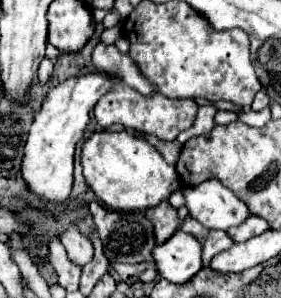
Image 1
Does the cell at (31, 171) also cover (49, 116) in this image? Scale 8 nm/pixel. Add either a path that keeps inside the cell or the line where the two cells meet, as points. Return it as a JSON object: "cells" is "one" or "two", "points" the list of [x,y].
{"cells":"one","points":[[37,143]]}

